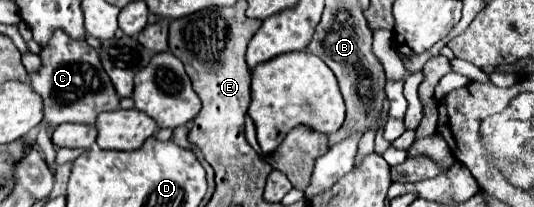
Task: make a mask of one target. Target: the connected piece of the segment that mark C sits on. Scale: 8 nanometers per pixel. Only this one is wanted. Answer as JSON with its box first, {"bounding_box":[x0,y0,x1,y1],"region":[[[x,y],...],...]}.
{"bounding_box":[30,31,120,125],"region":[[[56,31],[50,45],[40,53],[42,69],[30,73],[30,85],[44,99],[44,119],[50,125],[62,123],[96,123],[96,115],[102,111],[118,111],[120,97],[114,91],[110,77],[106,75],[98,53],[84,41],[72,41],[64,31]]]}

